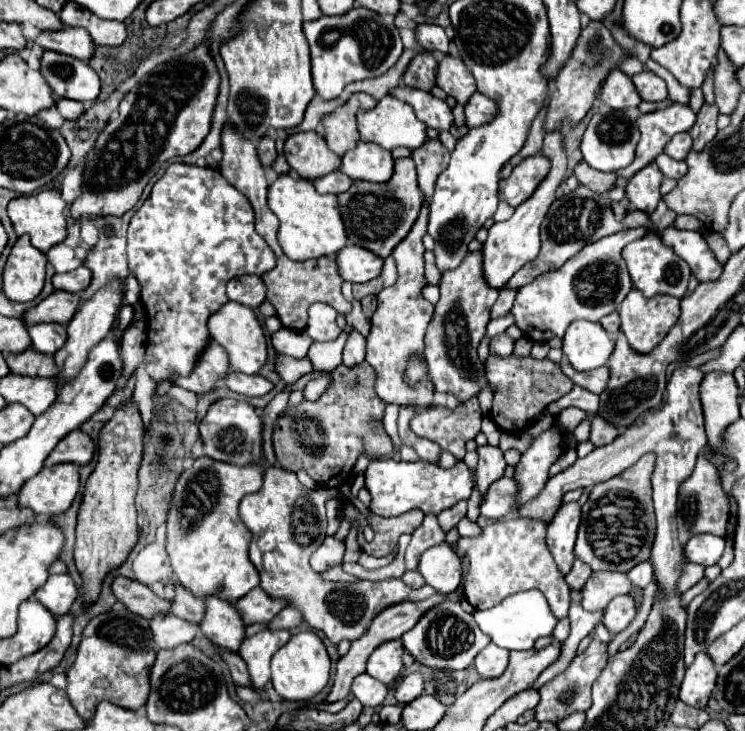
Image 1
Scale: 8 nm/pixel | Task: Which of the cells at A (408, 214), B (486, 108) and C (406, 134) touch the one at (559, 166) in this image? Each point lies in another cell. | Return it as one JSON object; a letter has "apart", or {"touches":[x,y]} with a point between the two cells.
{"A":"apart","B":"apart","C":"apart"}

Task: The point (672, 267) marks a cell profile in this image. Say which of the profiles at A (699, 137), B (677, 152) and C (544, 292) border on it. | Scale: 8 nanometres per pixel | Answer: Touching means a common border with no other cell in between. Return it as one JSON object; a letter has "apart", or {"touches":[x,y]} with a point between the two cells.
{"A":"apart","B":"apart","C":{"touches":[626,245]}}

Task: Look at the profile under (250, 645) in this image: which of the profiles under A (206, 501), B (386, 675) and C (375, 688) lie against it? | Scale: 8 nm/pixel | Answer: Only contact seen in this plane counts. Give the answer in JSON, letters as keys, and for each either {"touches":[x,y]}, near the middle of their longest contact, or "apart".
{"A":"apart","B":"apart","C":"apart"}

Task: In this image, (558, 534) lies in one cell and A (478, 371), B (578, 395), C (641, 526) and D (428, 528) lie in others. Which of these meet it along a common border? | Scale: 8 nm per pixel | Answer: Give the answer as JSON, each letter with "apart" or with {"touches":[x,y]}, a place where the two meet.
{"A":"apart","B":"apart","C":{"touches":[577,532]},"D":"apart"}

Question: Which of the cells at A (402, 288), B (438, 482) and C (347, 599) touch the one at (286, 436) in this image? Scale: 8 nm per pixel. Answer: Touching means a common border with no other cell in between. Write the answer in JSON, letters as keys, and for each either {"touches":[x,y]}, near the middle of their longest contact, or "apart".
{"A":{"touches":[374,382]},"B":{"touches":[381,457]},"C":{"touches":[285,468]}}

